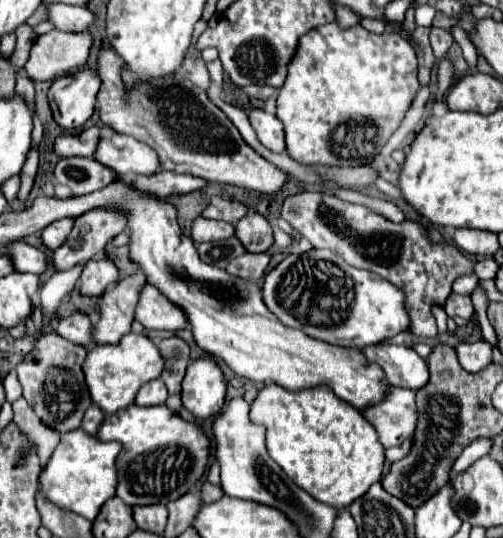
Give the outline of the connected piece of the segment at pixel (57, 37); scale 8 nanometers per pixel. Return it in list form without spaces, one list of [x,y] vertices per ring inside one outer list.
[[[50,30],[36,38],[24,72],[30,80],[54,80],[58,72],[82,68],[88,60],[92,36],[88,32],[70,34]]]

